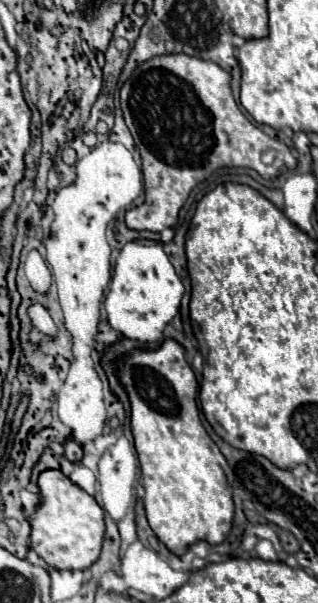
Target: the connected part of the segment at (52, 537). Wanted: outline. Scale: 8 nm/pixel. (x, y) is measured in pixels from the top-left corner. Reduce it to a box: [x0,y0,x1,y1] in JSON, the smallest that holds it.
[30,469,104,569]

